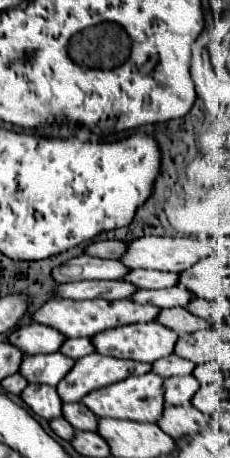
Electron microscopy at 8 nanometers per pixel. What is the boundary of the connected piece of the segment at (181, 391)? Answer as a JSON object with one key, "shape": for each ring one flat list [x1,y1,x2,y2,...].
{"shape":[[184,375,184,377,170,377,166,379,168,389,164,393,168,405,186,405,190,403,190,395,194,395,194,391,198,391,200,383,196,377,192,375]]}

